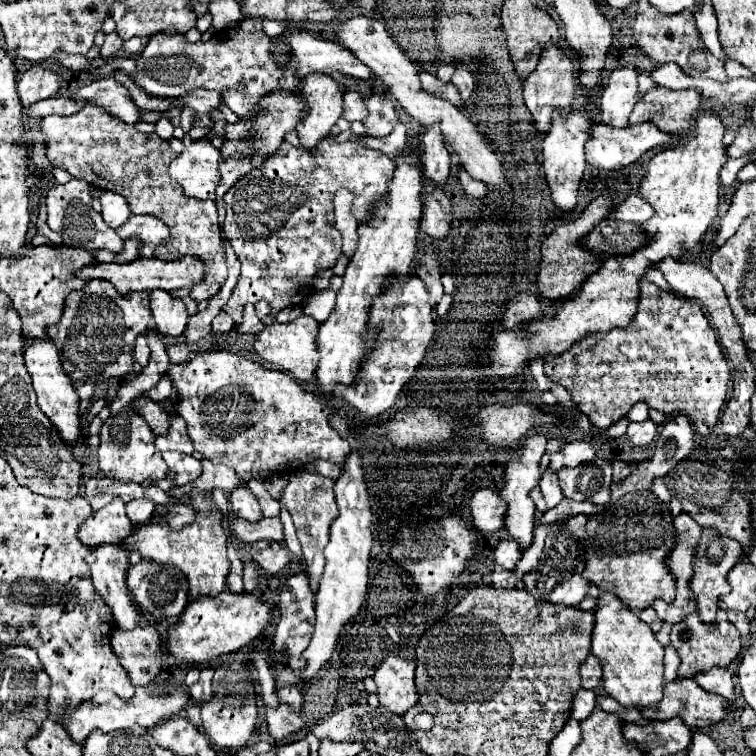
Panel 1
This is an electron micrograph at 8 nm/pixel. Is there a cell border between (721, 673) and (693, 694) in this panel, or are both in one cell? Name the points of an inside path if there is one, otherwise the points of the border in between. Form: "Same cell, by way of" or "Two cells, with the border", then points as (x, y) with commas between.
Two cells, with the border (694, 679), (696, 684), (701, 686), (706, 692), (715, 695), (719, 694), (724, 698), (728, 708)

